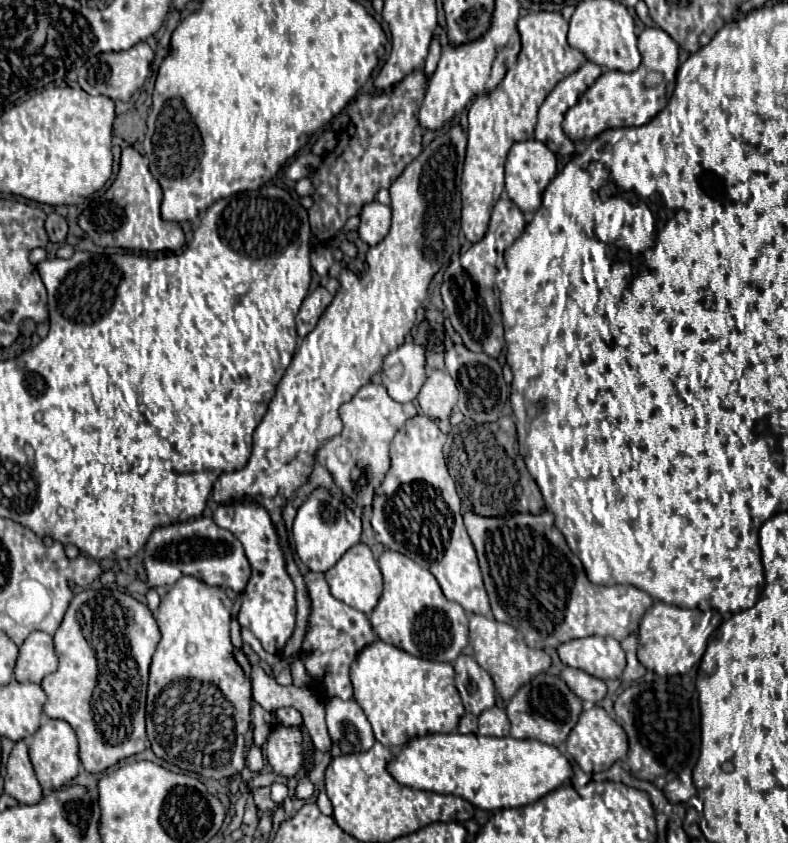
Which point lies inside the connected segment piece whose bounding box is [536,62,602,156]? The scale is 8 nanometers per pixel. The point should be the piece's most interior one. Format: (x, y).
(549, 130)

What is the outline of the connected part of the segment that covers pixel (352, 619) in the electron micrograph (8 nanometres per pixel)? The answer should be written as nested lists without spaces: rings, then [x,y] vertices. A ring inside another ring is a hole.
[[[308,572],[304,574],[304,584],[310,598],[310,616],[308,616],[308,630],[302,642],[302,662],[306,672],[316,682],[316,692],[326,698],[352,698],[352,684],[350,684],[350,664],[356,660],[358,652],[376,640],[376,634],[368,622],[368,616],[356,608],[346,606],[344,602],[336,600],[330,594],[326,578],[322,572]]]

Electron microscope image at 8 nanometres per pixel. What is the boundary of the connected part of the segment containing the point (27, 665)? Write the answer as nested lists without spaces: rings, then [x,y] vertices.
[[[32,632],[20,646],[20,656],[16,662],[16,680],[40,684],[44,676],[58,668],[58,658],[54,650],[52,636],[46,632]]]

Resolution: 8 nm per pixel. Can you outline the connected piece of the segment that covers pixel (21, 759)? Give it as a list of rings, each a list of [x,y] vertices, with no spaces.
[[[24,740],[14,744],[14,750],[8,758],[4,778],[4,792],[12,798],[16,798],[20,804],[36,804],[42,800],[42,788],[36,780],[34,768],[28,758],[28,746]]]

